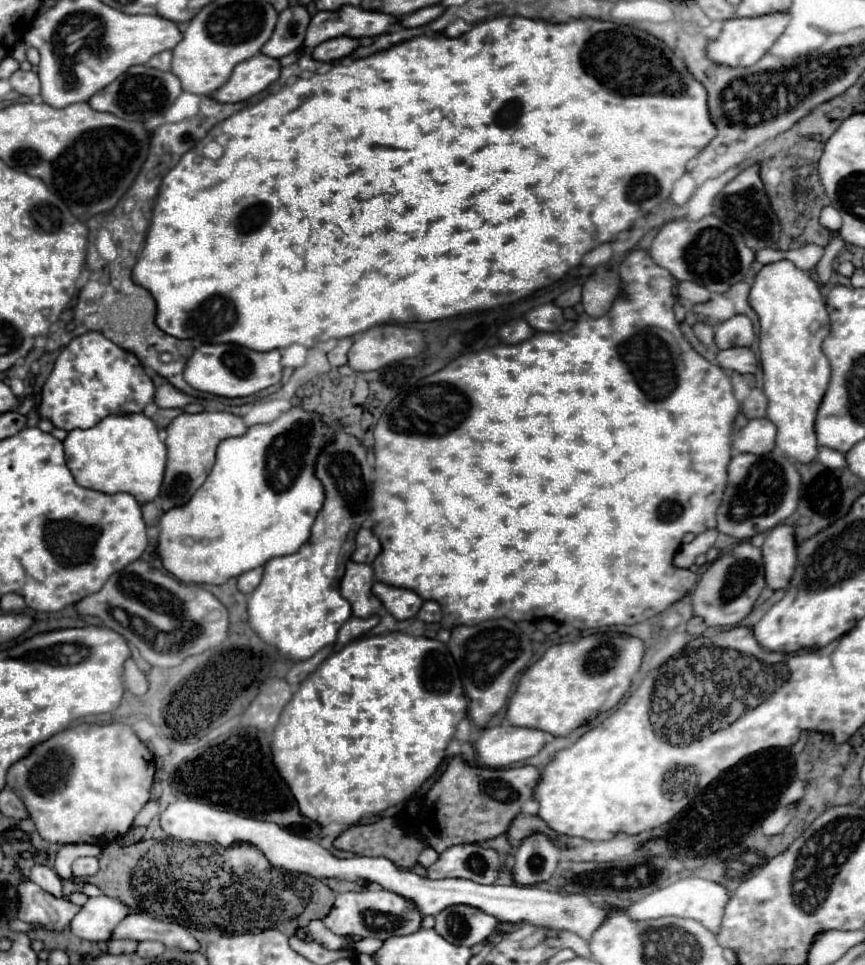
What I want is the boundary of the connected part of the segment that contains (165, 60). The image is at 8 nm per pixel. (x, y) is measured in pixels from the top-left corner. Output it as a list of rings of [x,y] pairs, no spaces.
[[[165,50],[165,52],[157,54],[157,56],[153,56],[147,64],[153,66],[153,68],[157,68],[157,70],[169,70],[171,68],[171,56],[173,56],[173,52]]]

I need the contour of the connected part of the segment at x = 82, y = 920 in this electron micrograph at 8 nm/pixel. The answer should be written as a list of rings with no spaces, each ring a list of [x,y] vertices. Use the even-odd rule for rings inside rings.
[[[105,894],[89,898],[71,920],[69,928],[75,936],[91,942],[107,942],[115,926],[131,914],[131,908],[117,898]]]

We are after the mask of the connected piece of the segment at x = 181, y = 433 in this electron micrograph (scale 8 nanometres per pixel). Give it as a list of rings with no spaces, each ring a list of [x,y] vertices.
[[[201,412],[201,414],[181,414],[167,426],[167,470],[165,480],[159,492],[161,510],[183,506],[195,494],[195,490],[205,482],[211,466],[215,462],[215,448],[221,440],[231,436],[241,436],[247,432],[247,426],[239,416],[227,412]]]

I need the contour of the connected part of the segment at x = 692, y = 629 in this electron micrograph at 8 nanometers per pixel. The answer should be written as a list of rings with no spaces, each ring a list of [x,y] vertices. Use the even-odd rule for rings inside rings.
[[[693,616],[685,626],[685,632],[691,634],[691,636],[701,636],[705,630],[707,630],[705,622],[701,622],[701,618],[697,618],[697,616]]]

